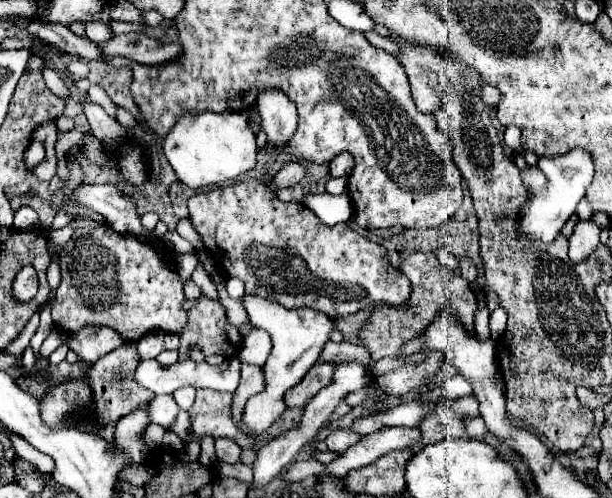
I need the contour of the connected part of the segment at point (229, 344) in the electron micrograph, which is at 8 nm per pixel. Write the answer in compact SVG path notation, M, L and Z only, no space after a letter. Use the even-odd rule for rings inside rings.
M202 297L190 311L190 323L180 335L180 361L188 359L186 347L200 345L204 355L220 353L232 357L242 347L242 335L228 321L224 307L218 301Z

